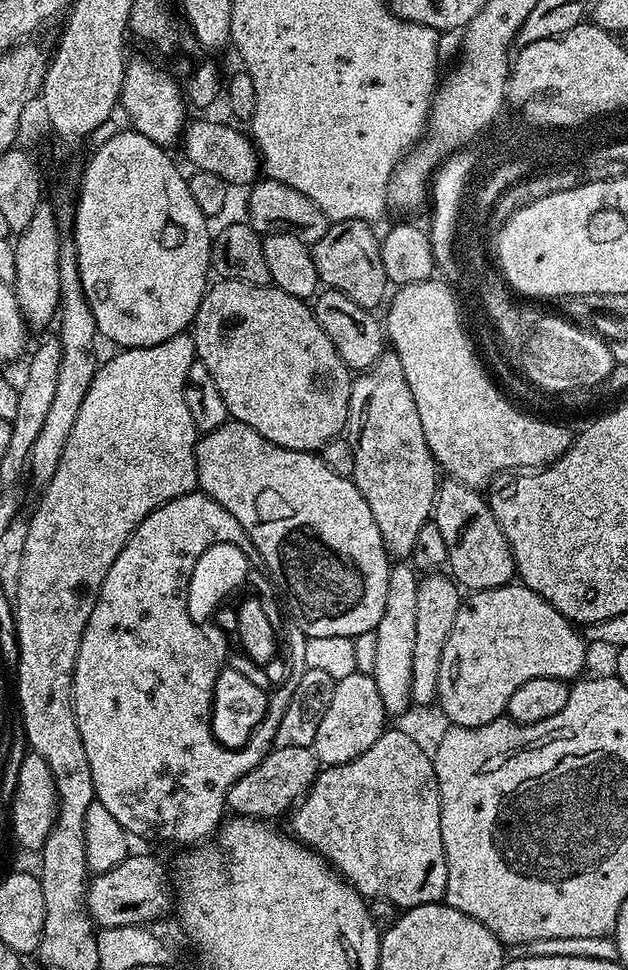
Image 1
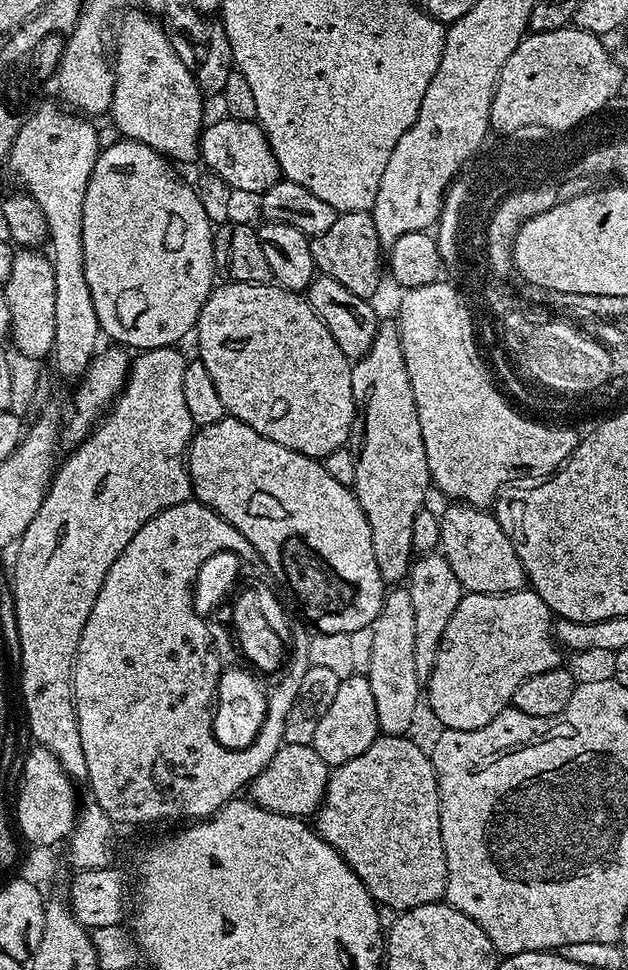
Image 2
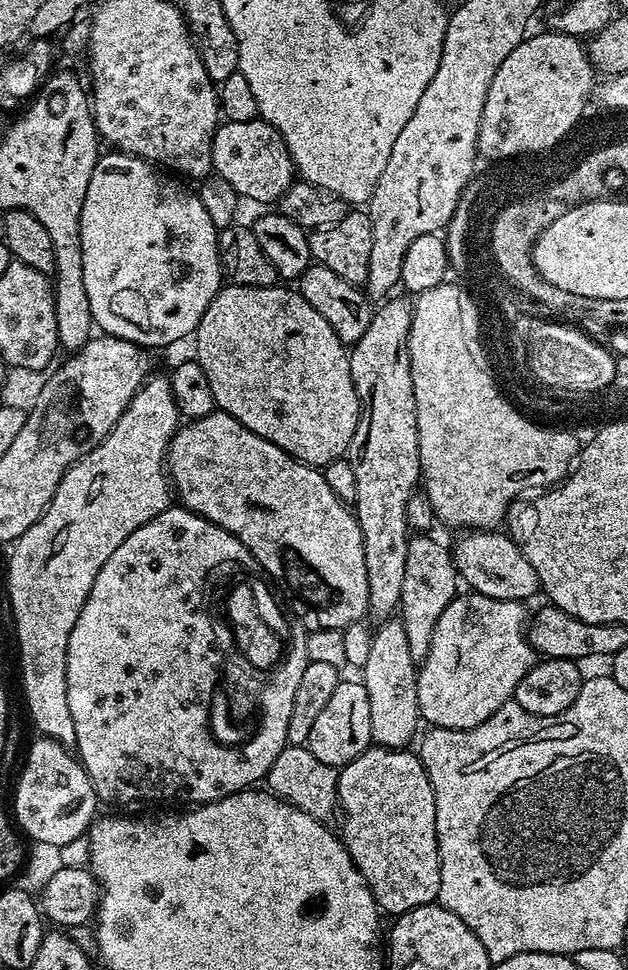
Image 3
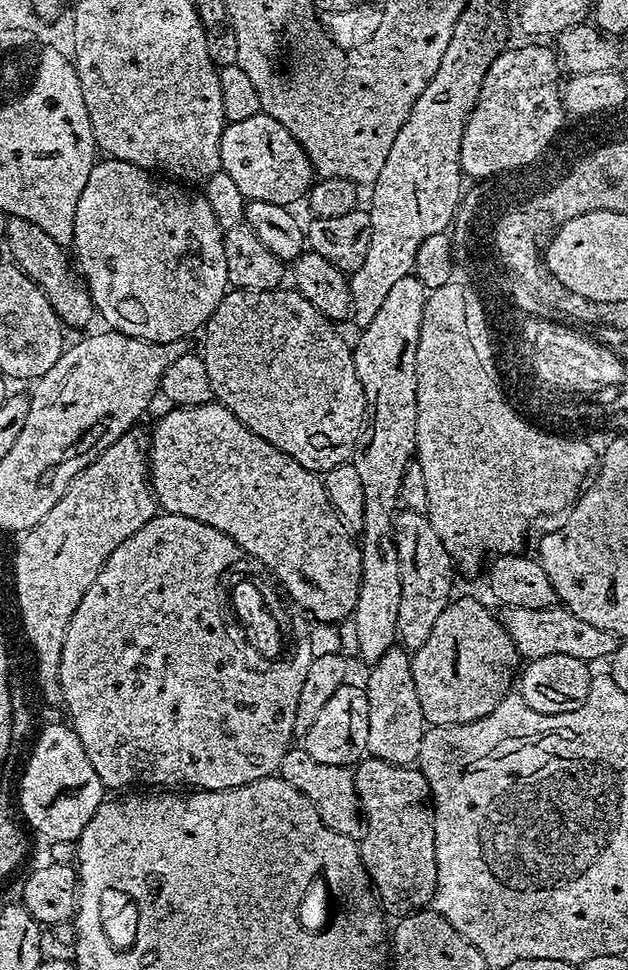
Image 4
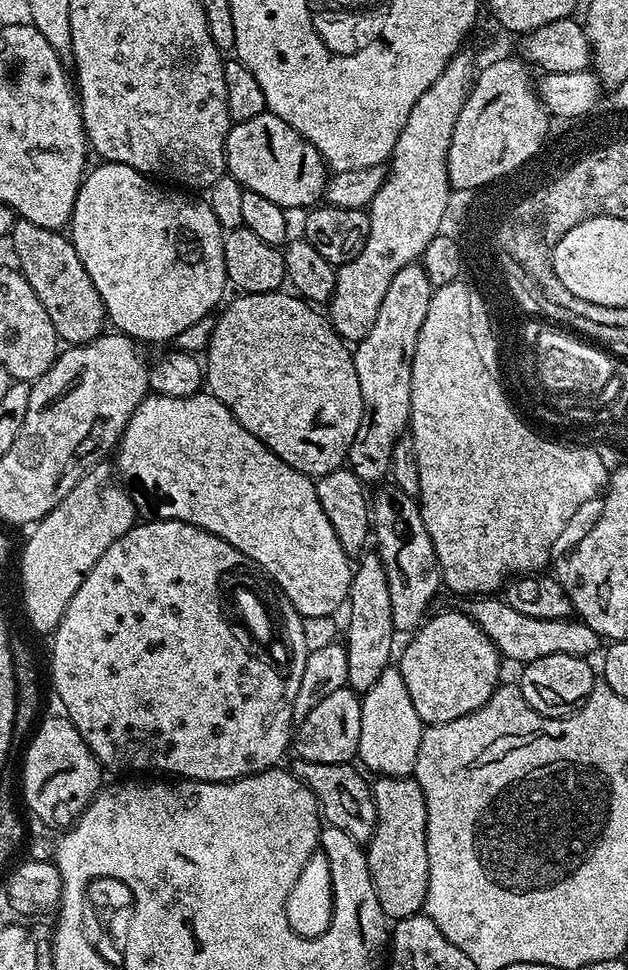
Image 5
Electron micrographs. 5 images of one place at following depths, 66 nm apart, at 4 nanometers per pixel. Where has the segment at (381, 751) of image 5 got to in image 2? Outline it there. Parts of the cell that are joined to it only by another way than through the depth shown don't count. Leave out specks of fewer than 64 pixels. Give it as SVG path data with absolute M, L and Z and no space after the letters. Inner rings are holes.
M392 586L384 593L382 610L370 629L372 645L368 648L368 669L366 675L370 691L374 693L374 710L378 714L380 732L386 736L403 736L411 733L416 720L416 703L422 700L422 677L414 666L414 601L410 599L407 587Z

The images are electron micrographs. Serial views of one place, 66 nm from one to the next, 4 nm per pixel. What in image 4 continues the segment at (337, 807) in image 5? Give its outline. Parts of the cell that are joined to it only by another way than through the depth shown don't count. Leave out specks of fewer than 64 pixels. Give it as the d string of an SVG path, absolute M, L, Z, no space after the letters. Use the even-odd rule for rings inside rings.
M293 746L282 758L278 775L286 782L290 782L294 790L310 798L321 824L325 824L327 828L340 835L351 837L355 837L361 831L360 799L354 786L354 772L351 767L326 766L326 762L317 762L314 758L310 758L304 747Z

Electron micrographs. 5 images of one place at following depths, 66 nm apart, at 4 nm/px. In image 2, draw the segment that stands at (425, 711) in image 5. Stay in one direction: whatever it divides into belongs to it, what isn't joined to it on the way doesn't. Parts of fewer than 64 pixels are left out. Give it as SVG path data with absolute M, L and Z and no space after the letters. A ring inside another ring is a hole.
M469 592L461 595L458 610L450 614L450 622L446 622L446 630L442 630L442 642L438 646L432 673L426 677L426 704L428 700L428 708L436 715L441 729L478 730L511 705L514 690L518 690L526 678L561 667L560 655L562 649L554 635L554 614L536 592Z

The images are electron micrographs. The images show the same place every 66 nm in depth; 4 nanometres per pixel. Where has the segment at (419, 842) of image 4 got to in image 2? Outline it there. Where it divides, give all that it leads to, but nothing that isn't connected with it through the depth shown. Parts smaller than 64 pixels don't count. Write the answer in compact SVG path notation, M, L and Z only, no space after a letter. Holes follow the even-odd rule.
M377 735L376 741L365 752L358 754L358 758L335 765L328 773L324 800L314 813L316 832L330 842L334 850L338 850L352 872L358 874L377 905L385 909L396 908L397 913L437 903L444 896L448 881L436 771L431 755L408 739L412 738L407 735Z

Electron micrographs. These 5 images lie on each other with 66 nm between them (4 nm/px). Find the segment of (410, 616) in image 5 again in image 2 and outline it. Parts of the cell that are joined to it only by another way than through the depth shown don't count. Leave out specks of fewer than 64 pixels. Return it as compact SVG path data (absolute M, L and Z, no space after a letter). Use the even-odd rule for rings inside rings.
M442 554L417 555L406 577L406 587L414 601L414 666L417 674L426 678L432 673L438 646L442 642L442 630L446 630L450 614L458 610L462 589L458 578L454 578L454 570L450 570L450 562L446 562Z

